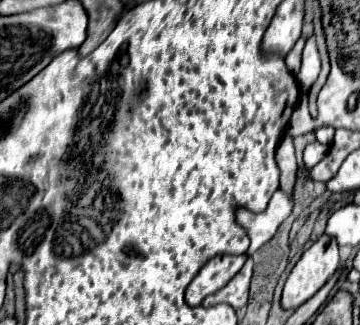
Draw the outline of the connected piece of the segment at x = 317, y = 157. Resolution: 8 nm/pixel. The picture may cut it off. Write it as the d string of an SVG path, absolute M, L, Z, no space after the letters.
M309 143L307 147L305 147L305 155L303 155L303 161L305 161L305 167L307 169L311 169L311 167L315 167L323 157L325 157L325 153L327 153L327 145L321 145L321 143Z

